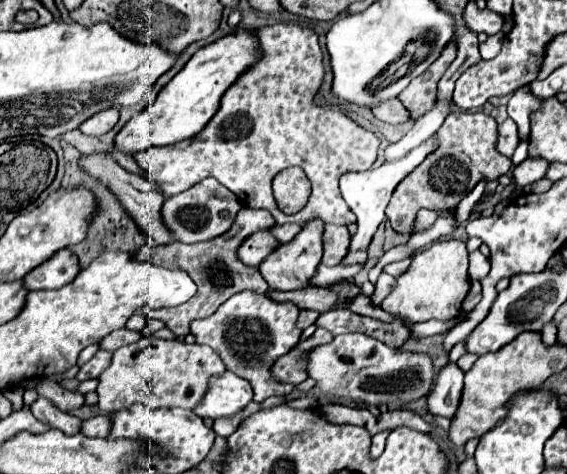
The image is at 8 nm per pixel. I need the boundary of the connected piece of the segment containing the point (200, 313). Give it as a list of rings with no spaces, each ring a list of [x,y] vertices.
[[[241,207],[239,215],[235,217],[235,223],[231,225],[231,229],[211,241],[203,241],[203,243],[179,243],[179,241],[171,241],[163,247],[159,245],[145,245],[143,249],[135,251],[133,257],[135,261],[151,261],[155,265],[165,265],[165,267],[175,267],[175,269],[185,269],[193,281],[197,283],[197,293],[183,303],[183,307],[167,307],[167,309],[155,309],[149,313],[149,317],[161,319],[173,333],[175,337],[179,335],[187,335],[189,333],[189,323],[193,319],[203,319],[209,317],[223,301],[227,301],[231,295],[251,289],[255,293],[267,293],[267,281],[259,275],[259,271],[255,267],[247,267],[237,259],[237,247],[241,245],[241,241],[245,237],[249,237],[251,233],[259,231],[259,229],[269,229],[275,225],[275,219],[271,219],[269,211],[263,209],[253,209],[253,207]]]

